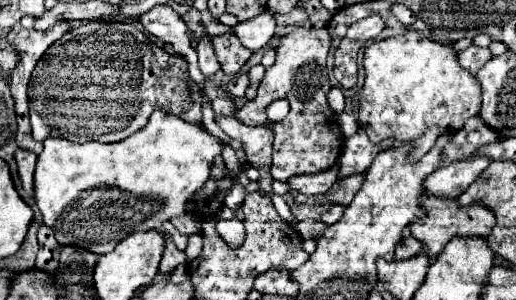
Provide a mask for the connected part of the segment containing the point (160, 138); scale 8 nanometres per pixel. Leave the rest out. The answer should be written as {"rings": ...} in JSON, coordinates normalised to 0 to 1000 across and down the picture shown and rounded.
{"rings":[[[304,370],[285,417],[231,477],[138,477],[130,463],[91,463],[87,497],[72,523],[64,663],[83,717],[83,743],[107,770],[114,817],[157,823],[200,850],[250,790],[250,777],[308,763],[316,737],[359,717],[362,663],[386,637],[405,590],[409,530],[432,503],[432,483],[393,417],[359,410],[347,390]]]}

